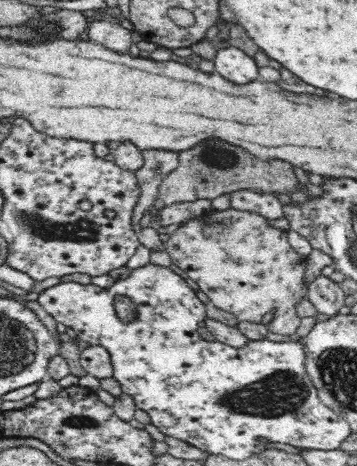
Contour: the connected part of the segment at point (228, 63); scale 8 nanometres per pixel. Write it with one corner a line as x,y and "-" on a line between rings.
233,46
217,51
214,65
224,79
238,85
244,85
258,77
258,67
254,59
250,59
246,53

